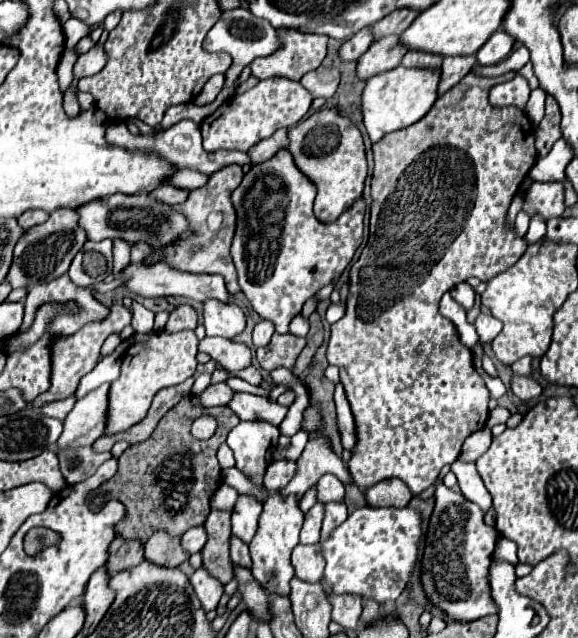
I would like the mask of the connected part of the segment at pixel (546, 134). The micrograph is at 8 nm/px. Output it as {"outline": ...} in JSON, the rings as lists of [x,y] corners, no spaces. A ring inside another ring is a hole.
{"outline":[[[548,95],[546,97],[544,119],[540,121],[540,125],[536,129],[536,149],[538,149],[538,155],[544,157],[560,137],[562,137],[562,131],[560,131],[560,109],[558,109],[556,99]]]}

